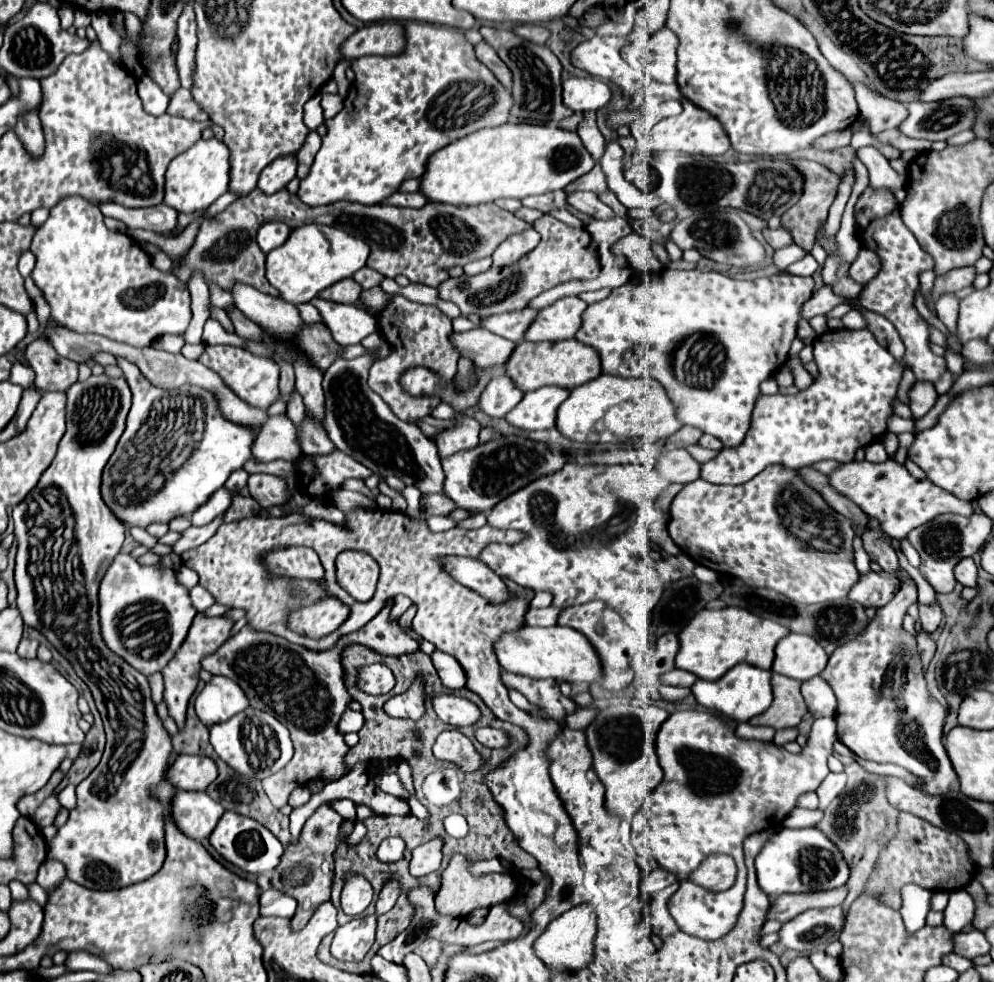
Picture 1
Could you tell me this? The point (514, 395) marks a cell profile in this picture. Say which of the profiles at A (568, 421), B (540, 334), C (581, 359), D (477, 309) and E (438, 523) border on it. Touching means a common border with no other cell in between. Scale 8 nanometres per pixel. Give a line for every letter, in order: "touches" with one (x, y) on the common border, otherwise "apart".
A: apart
B: apart
C: touches (512, 382)
D: apart
E: apart

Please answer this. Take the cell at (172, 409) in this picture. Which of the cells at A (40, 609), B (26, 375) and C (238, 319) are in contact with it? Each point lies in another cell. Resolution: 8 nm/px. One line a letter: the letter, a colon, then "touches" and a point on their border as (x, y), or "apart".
A: touches (112, 453)
B: apart
C: apart

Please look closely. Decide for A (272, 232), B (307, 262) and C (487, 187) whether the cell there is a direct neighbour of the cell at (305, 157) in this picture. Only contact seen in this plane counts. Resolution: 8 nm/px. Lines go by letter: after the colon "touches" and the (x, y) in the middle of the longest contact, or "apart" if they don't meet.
A: apart
B: apart
C: apart

